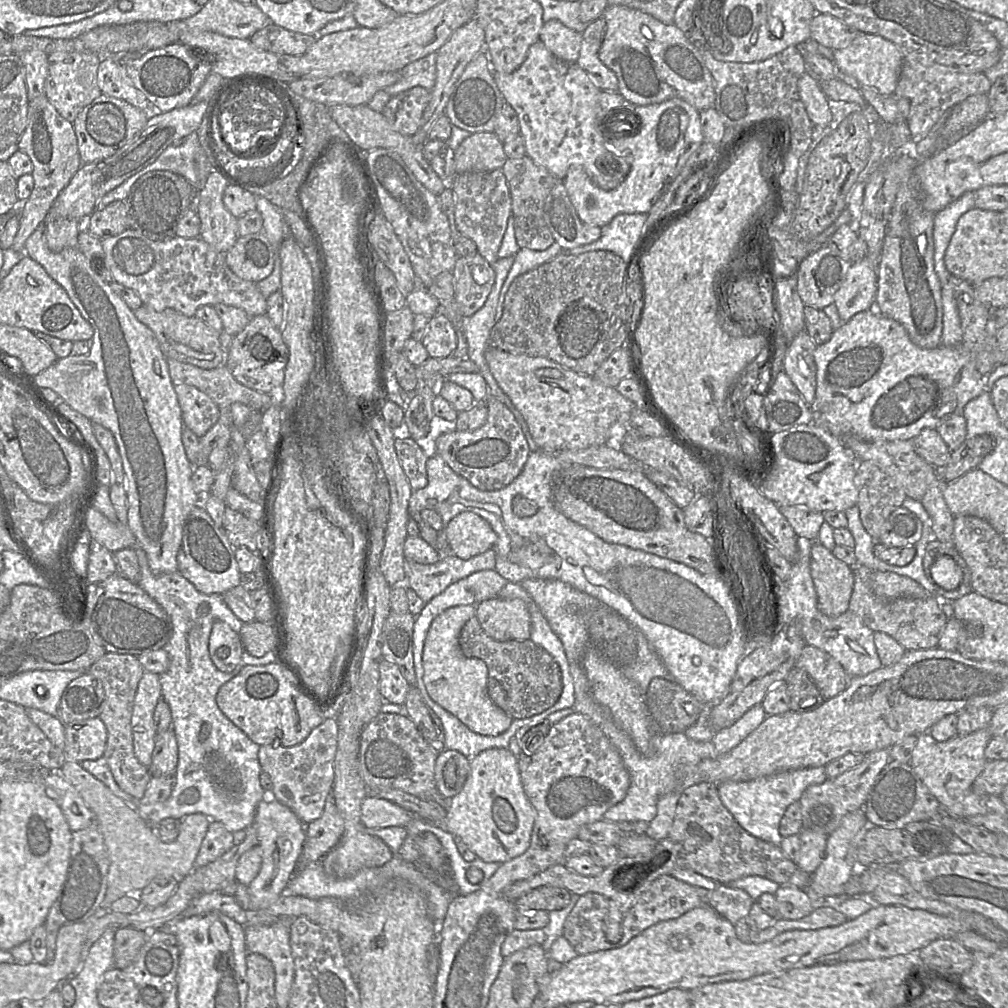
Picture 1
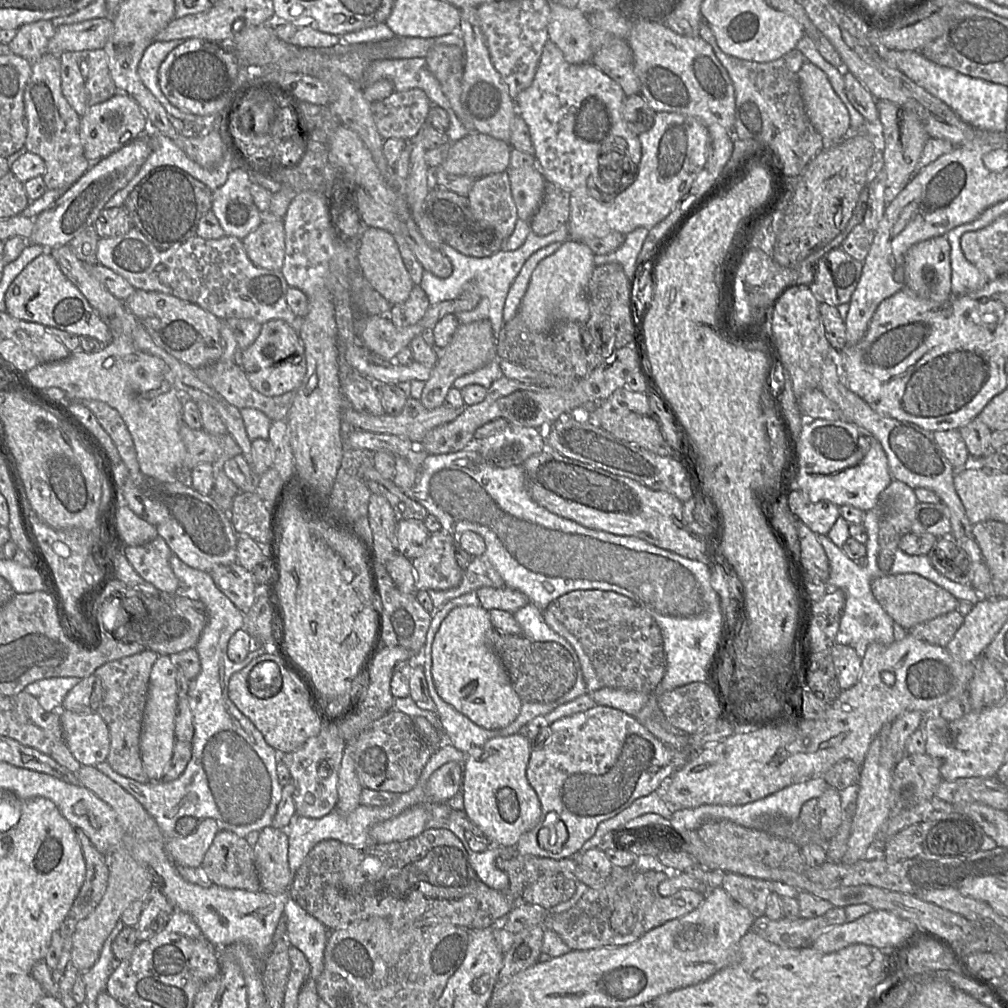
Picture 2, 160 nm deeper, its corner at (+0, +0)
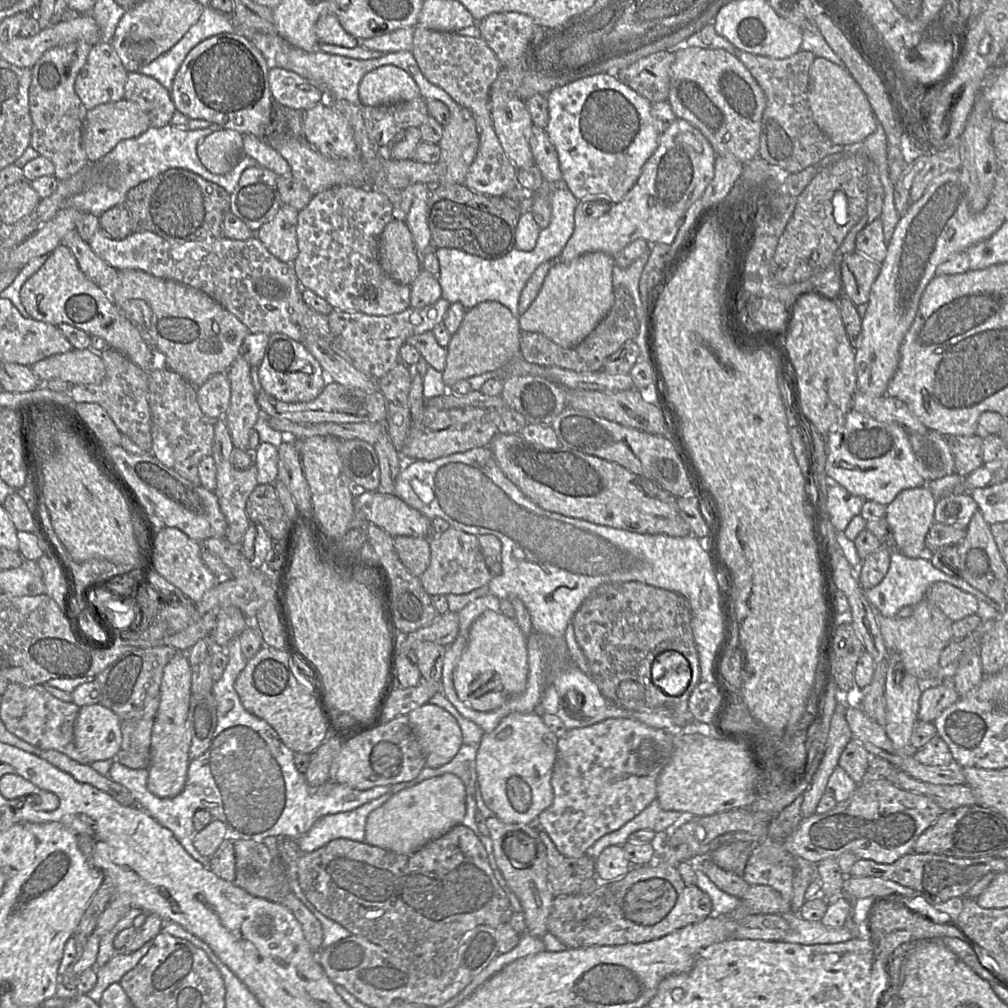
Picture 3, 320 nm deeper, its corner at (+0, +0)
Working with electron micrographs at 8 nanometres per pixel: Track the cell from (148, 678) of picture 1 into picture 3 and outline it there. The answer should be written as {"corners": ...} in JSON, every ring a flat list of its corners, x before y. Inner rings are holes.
{"corners":[[177,652,164,667,160,685,160,702,152,728,148,789,160,798,174,798,184,789,189,757,190,734,187,716,191,700,192,668,185,652]]}

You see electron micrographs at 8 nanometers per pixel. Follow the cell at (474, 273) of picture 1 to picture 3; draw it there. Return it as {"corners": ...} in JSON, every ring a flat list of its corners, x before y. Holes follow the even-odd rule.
{"corners":[[440,298,431,305,422,308,409,307,403,312,388,316,334,310,327,318,334,344,341,350,343,357,368,376,380,379,399,361,399,351,407,338,432,331,443,322,450,304,448,300]]}

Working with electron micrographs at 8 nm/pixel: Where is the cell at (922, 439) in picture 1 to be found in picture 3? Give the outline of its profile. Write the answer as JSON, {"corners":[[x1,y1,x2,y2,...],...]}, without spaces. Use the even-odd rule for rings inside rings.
{"corners":[[950,435,947,441,954,454,956,473,962,477,971,474,984,464,983,435]]}

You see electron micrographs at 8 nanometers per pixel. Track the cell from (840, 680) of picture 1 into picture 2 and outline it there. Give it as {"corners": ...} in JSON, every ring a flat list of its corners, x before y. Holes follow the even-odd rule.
{"corners":[[839,642,832,646,831,654,841,690,852,688,860,677,862,656,853,646]]}

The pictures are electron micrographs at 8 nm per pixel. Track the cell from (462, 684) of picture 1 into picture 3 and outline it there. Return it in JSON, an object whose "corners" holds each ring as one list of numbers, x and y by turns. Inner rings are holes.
{"corners":[[485,611,472,624,465,650,453,672,459,699,477,711,490,711,524,691,528,672,526,637,514,619]]}

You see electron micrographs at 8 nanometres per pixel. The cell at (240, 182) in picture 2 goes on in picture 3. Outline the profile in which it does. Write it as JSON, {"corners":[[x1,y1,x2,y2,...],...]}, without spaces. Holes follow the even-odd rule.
{"corners":[[264,167,247,168,230,194,230,212,255,233,283,206,277,178,276,173]]}

